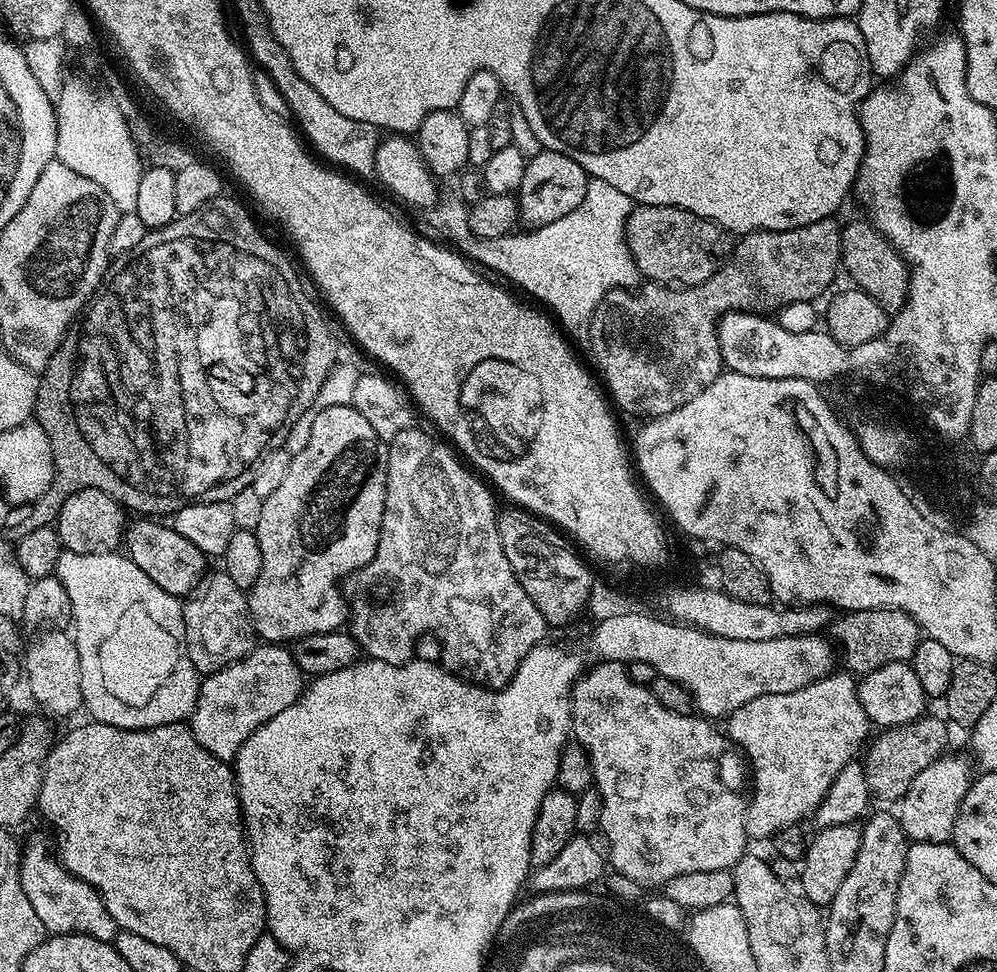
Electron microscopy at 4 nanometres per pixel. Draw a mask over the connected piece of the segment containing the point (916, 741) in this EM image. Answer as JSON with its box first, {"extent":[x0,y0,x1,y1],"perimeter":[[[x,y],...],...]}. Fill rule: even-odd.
{"extent":[862,714,949,802],"perimeter":[[[925,714],[913,724],[903,724],[897,728],[886,728],[879,733],[880,737],[867,745],[862,756],[866,782],[869,793],[880,800],[894,800],[900,802],[911,783],[922,770],[945,755],[948,744],[949,725],[943,719]],[[948,727],[948,728],[947,728]],[[868,750],[868,753],[866,753]]]}

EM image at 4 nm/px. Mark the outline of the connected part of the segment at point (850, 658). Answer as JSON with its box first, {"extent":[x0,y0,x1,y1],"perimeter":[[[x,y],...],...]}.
{"extent":[830,608,922,674],"perimeter":[[[897,608],[845,611],[837,615],[831,624],[830,633],[838,649],[839,659],[840,656],[844,659],[843,667],[852,674],[873,672],[894,662],[911,661],[922,639],[920,626],[915,618]]]}

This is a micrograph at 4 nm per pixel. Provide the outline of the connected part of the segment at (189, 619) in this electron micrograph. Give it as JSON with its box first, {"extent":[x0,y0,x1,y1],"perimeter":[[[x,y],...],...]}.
{"extent":[183,570,258,674],"perimeter":[[[222,570],[209,571],[200,581],[200,585],[183,601],[183,605],[186,654],[190,658],[190,662],[194,662],[197,673],[207,674],[222,670],[226,666],[238,662],[247,652],[257,647],[258,637],[252,625],[252,617],[248,615],[248,598],[245,589],[234,586],[234,581]]]}

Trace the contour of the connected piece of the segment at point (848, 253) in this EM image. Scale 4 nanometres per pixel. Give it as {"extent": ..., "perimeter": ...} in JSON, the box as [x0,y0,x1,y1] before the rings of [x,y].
{"extent":[840,219,908,314],"perimeter":[[[867,219],[852,220],[840,230],[840,264],[848,271],[853,285],[870,294],[874,302],[881,304],[885,312],[895,314],[908,299],[908,266],[900,259],[896,247],[873,228]]]}

